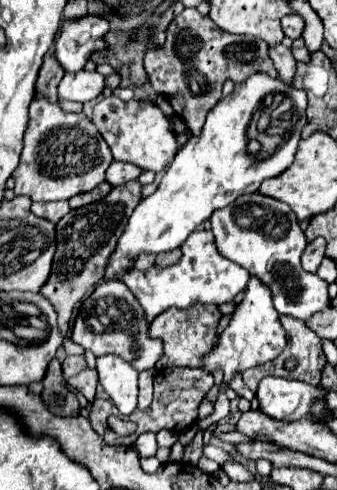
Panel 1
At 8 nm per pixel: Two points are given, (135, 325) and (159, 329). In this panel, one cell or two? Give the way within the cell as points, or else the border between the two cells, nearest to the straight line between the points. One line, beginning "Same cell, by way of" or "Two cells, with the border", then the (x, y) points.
Two cells, with the border (149, 324), (149, 336), (153, 340), (159, 340), (159, 342), (163, 344), (163, 353), (161, 354), (160, 359), (158, 359), (155, 368)

